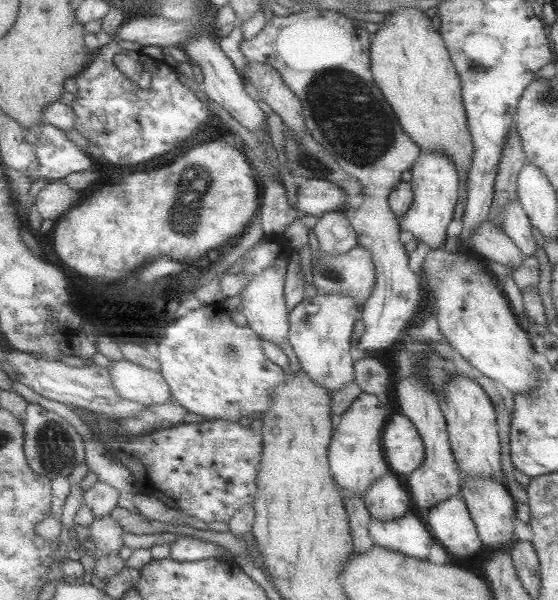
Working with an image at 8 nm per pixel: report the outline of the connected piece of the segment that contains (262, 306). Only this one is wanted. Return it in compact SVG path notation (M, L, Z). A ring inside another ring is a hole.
M267 234L263 243L246 254L247 260L241 272L246 275L249 284L242 295L243 302L239 309L248 317L248 325L252 329L265 341L278 345L291 343L292 310L287 302L287 277L294 251L284 234Z

